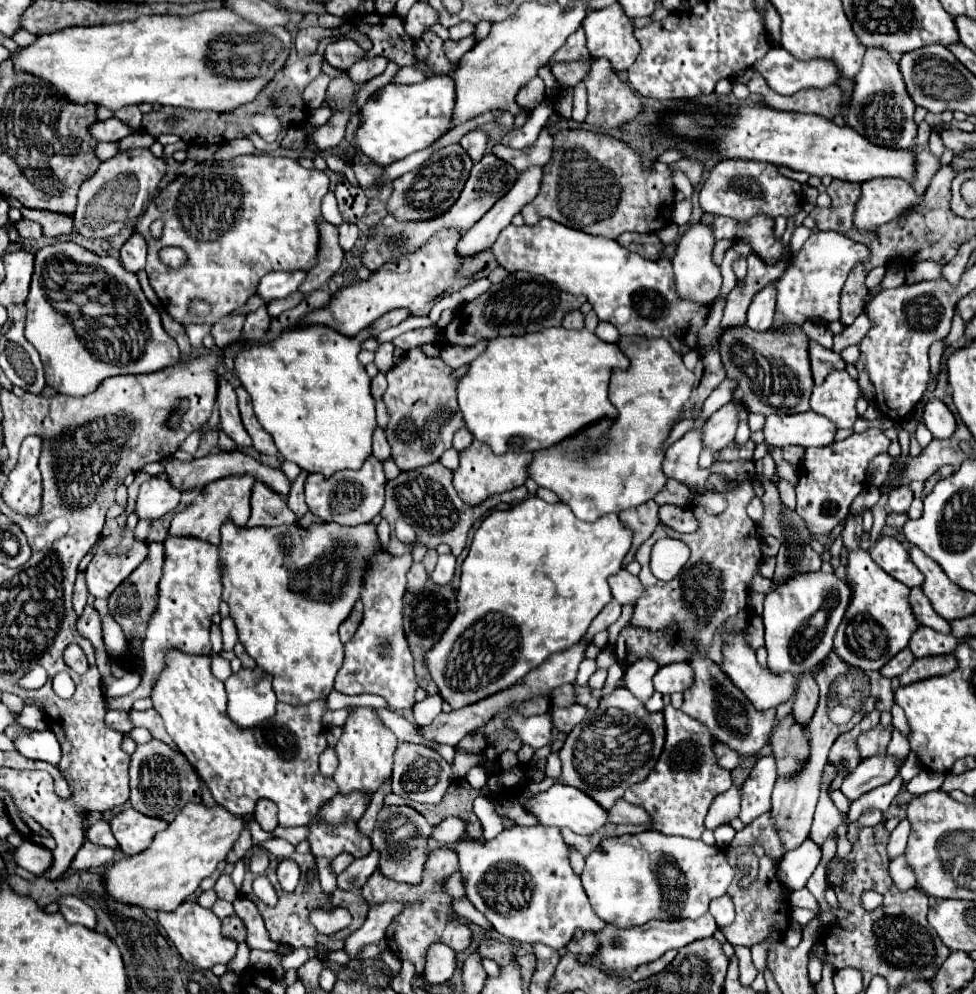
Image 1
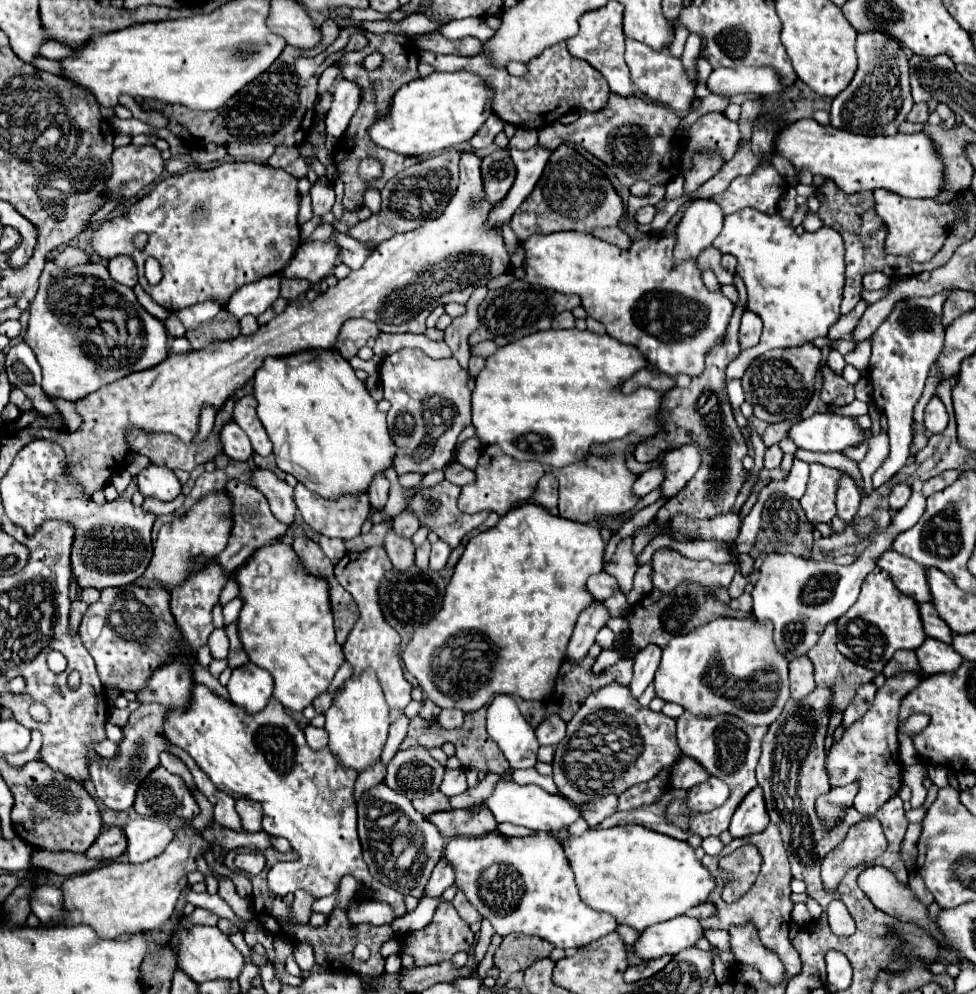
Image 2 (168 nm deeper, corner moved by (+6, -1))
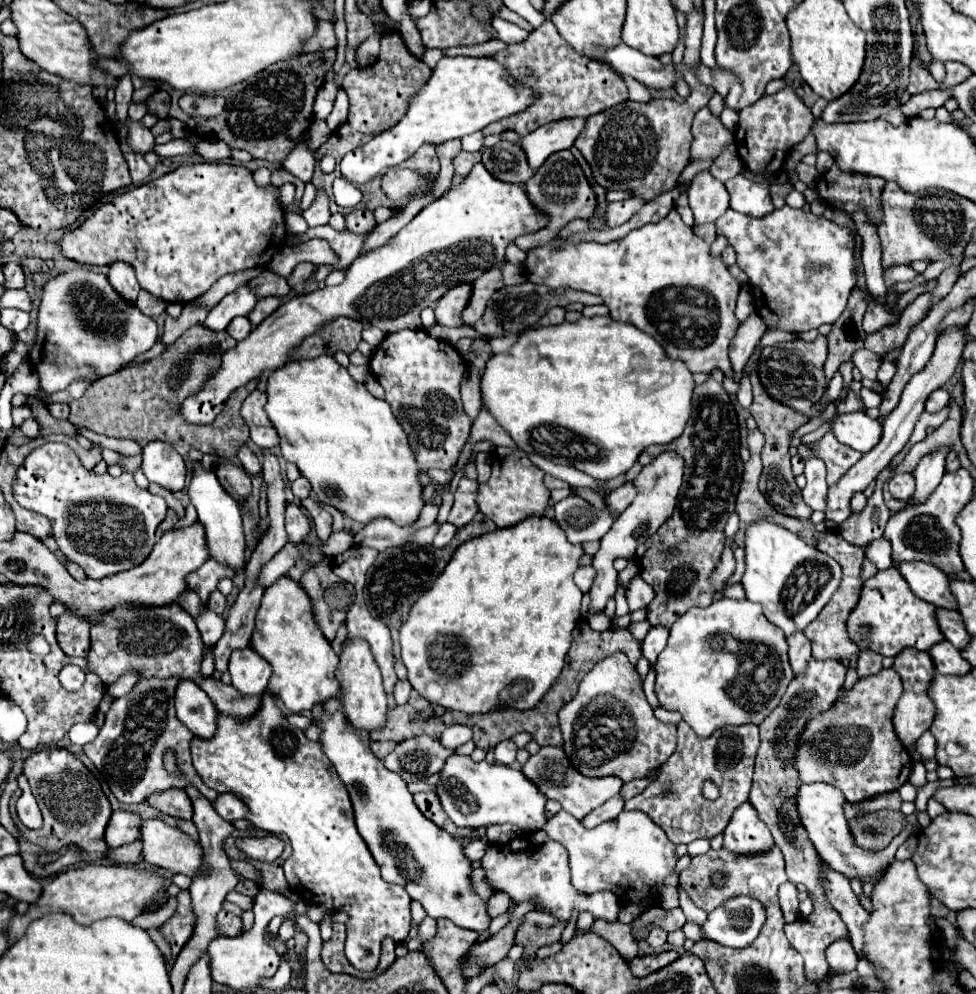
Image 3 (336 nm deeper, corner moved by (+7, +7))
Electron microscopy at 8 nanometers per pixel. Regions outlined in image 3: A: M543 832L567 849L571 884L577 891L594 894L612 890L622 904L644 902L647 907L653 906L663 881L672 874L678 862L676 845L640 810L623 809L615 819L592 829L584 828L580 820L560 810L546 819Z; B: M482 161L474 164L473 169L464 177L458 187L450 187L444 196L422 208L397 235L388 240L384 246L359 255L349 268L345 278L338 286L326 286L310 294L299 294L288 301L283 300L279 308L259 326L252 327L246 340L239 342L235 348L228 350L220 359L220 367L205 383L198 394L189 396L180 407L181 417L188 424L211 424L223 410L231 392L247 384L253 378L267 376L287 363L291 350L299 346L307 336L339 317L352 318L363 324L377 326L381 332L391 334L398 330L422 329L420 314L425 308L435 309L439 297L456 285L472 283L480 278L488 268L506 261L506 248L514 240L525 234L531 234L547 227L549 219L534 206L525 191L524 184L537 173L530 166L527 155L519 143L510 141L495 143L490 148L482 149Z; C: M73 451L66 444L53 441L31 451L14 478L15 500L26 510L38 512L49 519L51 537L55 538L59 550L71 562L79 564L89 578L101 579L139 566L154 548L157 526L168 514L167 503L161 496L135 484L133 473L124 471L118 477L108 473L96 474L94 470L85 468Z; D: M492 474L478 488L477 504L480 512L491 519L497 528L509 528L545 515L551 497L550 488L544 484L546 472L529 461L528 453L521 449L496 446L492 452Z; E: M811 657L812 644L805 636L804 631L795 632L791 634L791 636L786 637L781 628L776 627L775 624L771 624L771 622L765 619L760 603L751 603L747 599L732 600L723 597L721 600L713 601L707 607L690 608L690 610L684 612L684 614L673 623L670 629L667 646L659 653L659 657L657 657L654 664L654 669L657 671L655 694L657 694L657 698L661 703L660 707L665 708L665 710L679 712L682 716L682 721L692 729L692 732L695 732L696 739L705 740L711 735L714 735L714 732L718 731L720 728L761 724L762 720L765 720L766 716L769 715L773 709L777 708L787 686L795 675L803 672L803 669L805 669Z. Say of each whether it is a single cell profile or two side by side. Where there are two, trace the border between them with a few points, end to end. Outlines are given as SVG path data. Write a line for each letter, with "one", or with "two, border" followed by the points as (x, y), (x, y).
A: one
B: two, border (482, 161), (482, 165), (497, 178), (523, 185)
C: one
D: one
E: two, border (786, 637), (788, 661), (791, 669), (796, 674)

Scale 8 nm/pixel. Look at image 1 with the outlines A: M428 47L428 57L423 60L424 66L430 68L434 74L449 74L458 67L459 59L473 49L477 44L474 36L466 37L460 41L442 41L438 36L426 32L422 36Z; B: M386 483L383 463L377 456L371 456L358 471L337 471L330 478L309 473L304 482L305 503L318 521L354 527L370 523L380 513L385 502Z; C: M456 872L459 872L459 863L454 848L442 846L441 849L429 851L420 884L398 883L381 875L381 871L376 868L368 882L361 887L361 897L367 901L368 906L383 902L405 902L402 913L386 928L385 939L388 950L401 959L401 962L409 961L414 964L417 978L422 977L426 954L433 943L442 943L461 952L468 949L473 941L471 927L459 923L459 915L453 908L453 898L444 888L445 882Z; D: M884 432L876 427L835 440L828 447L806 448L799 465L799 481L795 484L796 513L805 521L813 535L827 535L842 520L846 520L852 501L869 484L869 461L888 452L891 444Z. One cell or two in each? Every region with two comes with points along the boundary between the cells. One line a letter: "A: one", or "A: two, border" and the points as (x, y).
A: two, border (443, 41), (442, 49), (445, 56), (451, 62), (457, 63)
B: one
C: one
D: one

